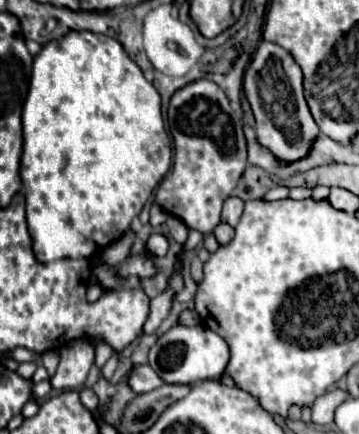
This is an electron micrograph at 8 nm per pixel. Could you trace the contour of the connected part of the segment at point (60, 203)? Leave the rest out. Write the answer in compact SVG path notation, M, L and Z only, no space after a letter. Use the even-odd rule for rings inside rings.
M68 32L60 40L50 40L42 46L40 54L34 56L32 64L32 78L28 96L24 102L22 112L22 126L24 126L24 152L20 160L20 178L26 192L26 216L28 216L28 230L34 240L34 254L42 264L54 264L62 258L92 258L108 244L120 240L124 232L130 228L130 222L140 214L144 202L152 194L154 186L164 178L172 162L172 146L170 138L164 130L164 120L160 112L160 94L142 74L142 70L128 58L122 44L110 36L92 34L92 32Z

